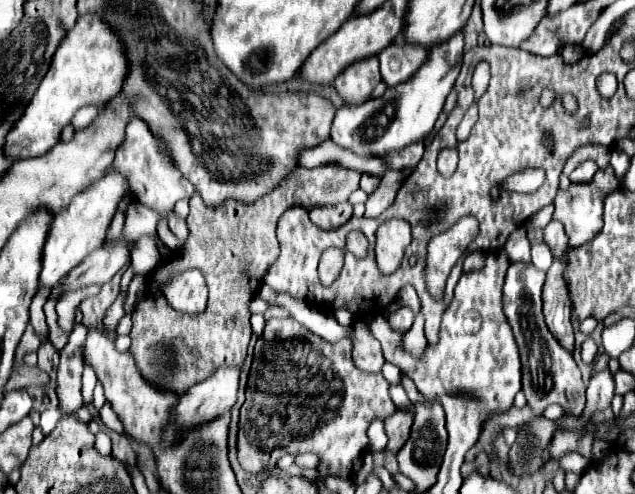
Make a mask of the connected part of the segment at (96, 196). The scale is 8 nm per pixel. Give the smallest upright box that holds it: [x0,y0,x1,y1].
[40,169,128,287]

